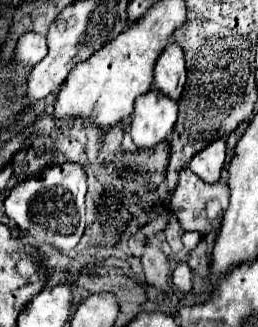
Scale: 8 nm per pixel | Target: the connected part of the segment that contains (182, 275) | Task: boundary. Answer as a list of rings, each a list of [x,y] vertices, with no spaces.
[[[180,262],[174,272],[172,272],[172,282],[176,286],[176,290],[180,290],[182,294],[188,294],[192,290],[192,272],[188,268],[186,262]]]

